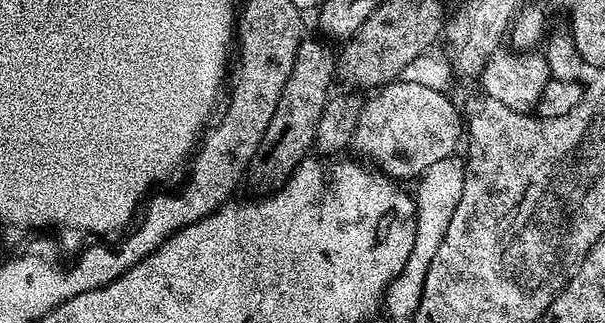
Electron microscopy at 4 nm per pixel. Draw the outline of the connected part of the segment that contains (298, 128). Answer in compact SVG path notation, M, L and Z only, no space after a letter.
M305 36L303 40L300 42L300 46L298 47L298 51L294 55L294 67L290 71L290 79L286 79L286 87L282 87L282 95L278 95L278 107L274 107L274 115L270 119L270 127L266 131L266 135L262 139L262 143L258 147L258 151L254 155L254 159L248 165L248 172L246 174L247 180L250 182L252 180L252 185L256 189L264 189L260 191L275 191L280 188L280 186L285 185L292 178L292 173L298 166L300 166L300 162L304 160L305 157L309 156L310 150L313 148L315 143L315 128L318 127L318 119L322 116L322 111L324 104L327 103L328 98L330 96L330 90L332 88L332 81L334 82L334 74L336 71L336 58L337 54L334 52L333 46L329 44L327 40L319 39L320 41L315 41L314 38Z

